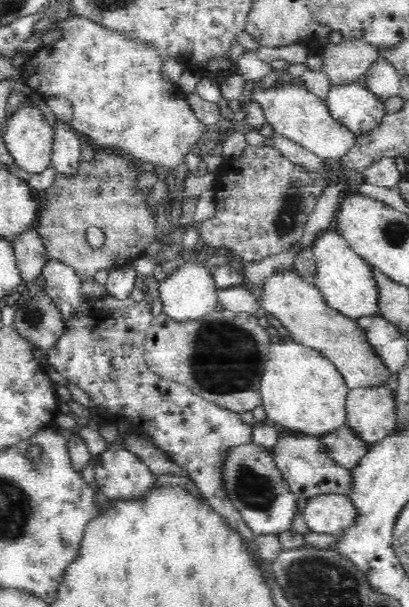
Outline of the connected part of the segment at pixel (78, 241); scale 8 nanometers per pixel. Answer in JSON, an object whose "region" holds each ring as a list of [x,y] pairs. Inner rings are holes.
{"region":[[[100,147],[96,148],[93,160],[83,160],[80,157],[76,163],[78,166],[72,174],[56,172],[52,186],[45,190],[45,202],[38,202],[34,227],[40,233],[49,258],[71,266],[81,279],[87,279],[93,277],[101,268],[124,266],[144,255],[150,244],[154,244],[158,239],[156,225],[160,217],[158,211],[152,210],[148,204],[154,184],[149,186],[141,182],[144,170],[140,168],[140,162],[131,155],[112,147]],[[90,226],[97,226],[104,233],[104,243],[98,248],[92,248],[86,239],[86,230]]]}

